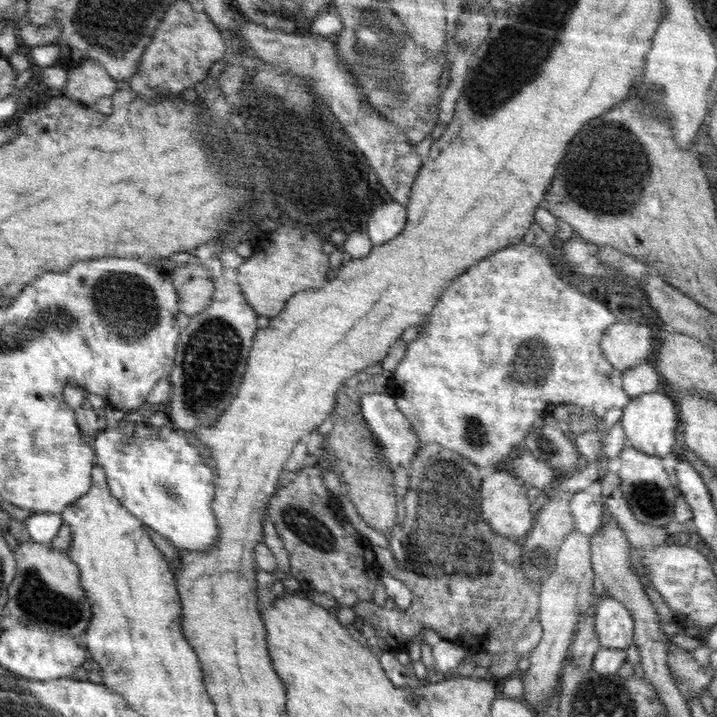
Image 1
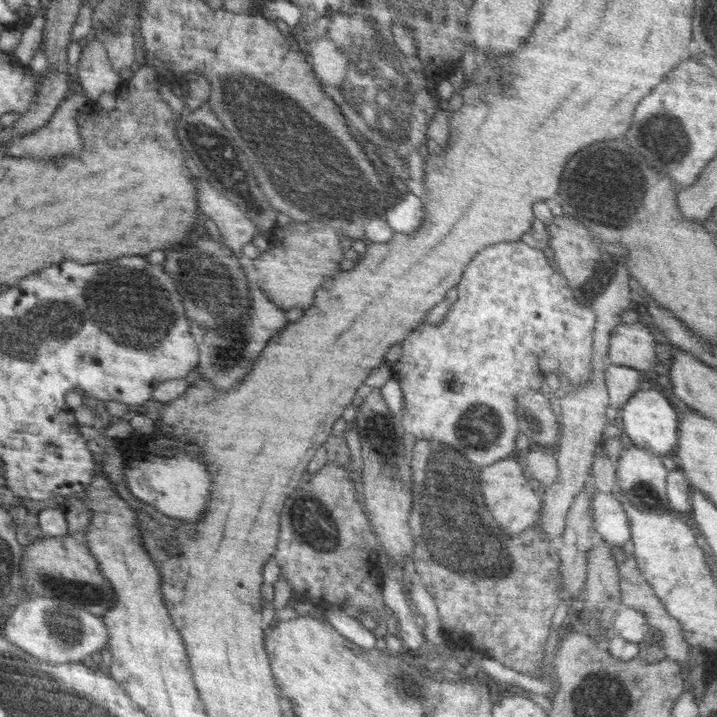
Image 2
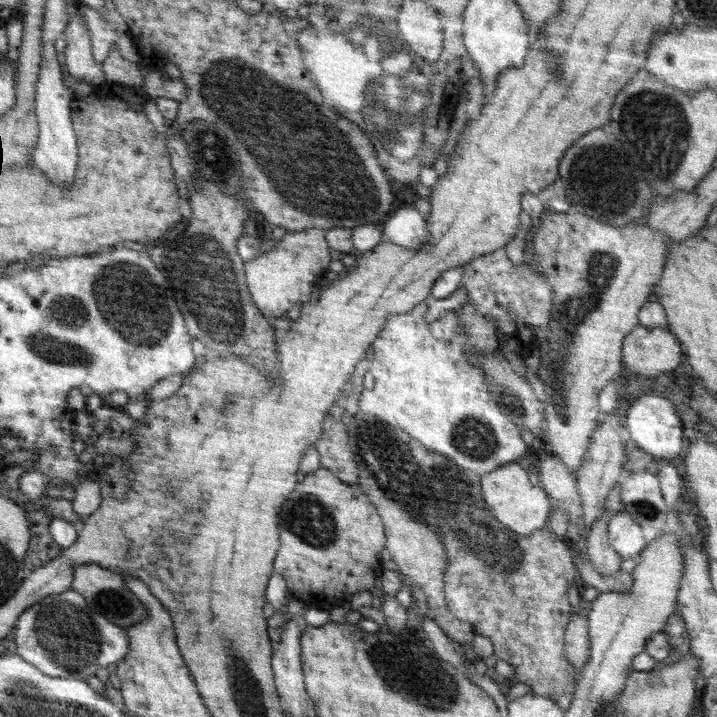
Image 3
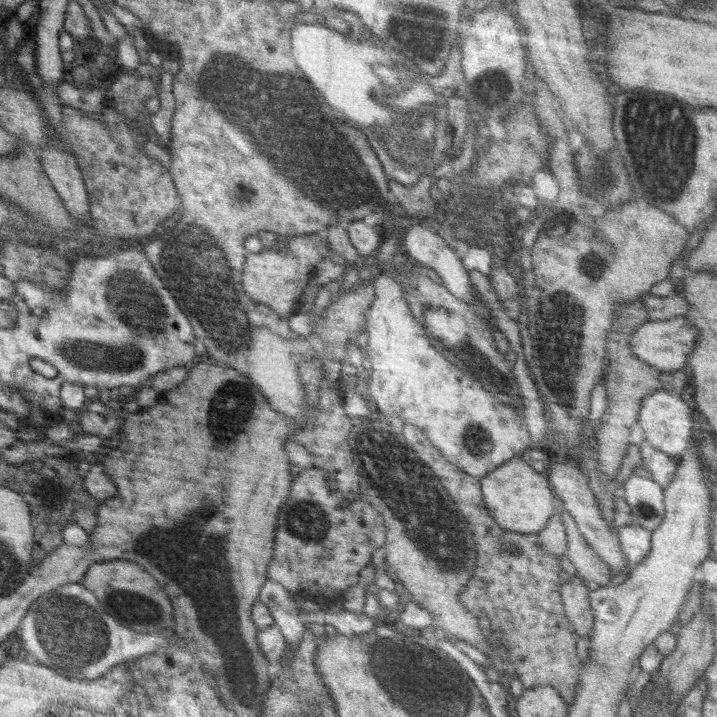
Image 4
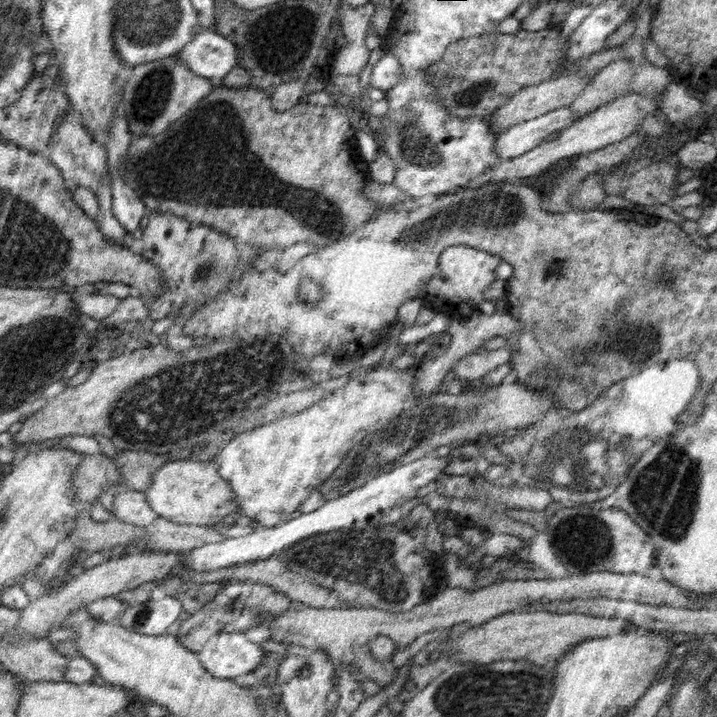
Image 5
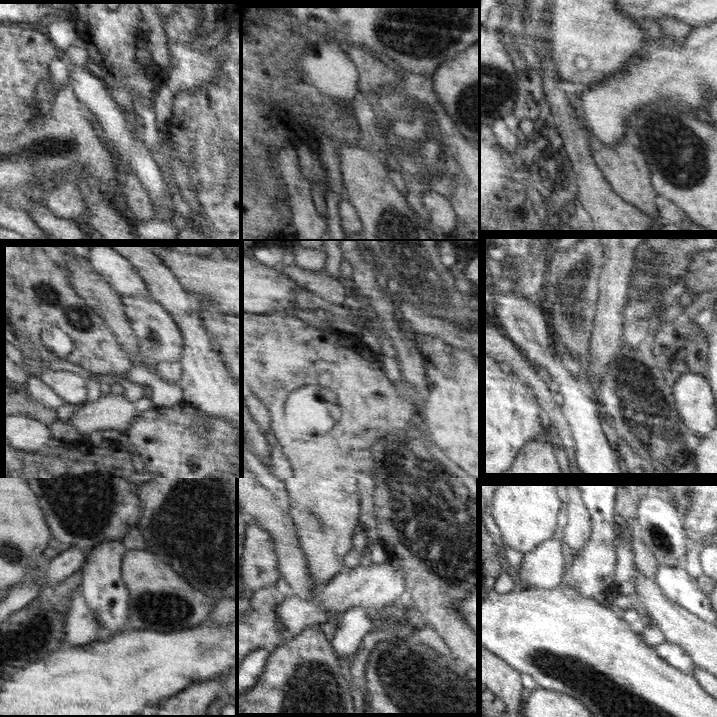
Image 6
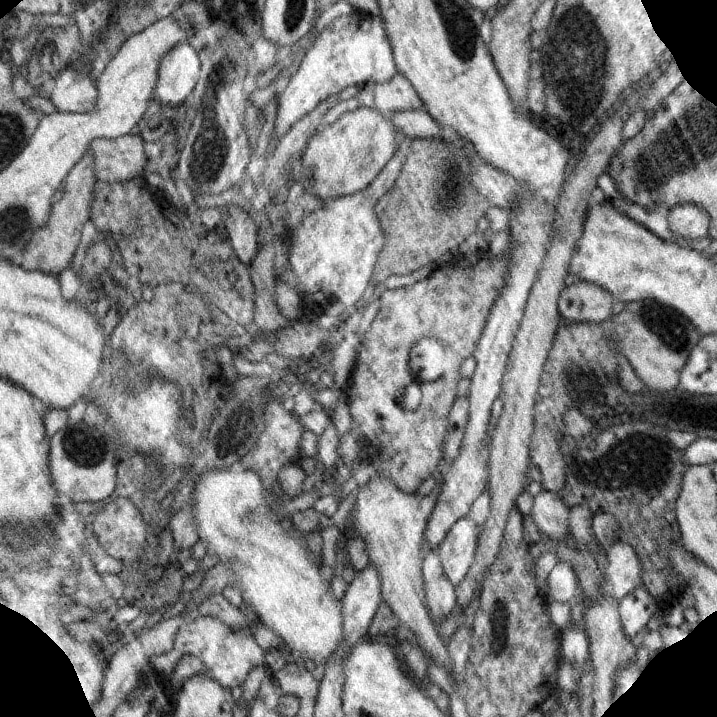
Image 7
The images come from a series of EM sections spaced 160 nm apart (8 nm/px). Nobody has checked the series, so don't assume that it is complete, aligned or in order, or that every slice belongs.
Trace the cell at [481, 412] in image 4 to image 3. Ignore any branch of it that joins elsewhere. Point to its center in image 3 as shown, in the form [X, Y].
[428, 388]

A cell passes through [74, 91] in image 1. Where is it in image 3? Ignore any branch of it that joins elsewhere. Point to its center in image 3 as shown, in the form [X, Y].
[79, 61]

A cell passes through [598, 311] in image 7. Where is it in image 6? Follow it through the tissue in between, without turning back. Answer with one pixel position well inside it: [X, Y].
[261, 568]

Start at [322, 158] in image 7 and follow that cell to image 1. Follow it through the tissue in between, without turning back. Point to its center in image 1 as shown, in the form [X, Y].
[505, 503]

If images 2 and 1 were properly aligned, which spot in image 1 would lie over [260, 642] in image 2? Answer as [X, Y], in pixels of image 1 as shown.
[272, 641]

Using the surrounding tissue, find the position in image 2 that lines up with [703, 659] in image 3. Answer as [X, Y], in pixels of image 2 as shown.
[695, 641]

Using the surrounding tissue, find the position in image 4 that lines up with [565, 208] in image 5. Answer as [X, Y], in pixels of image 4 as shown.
[173, 191]

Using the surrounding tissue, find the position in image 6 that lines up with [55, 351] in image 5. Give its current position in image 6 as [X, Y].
[399, 652]

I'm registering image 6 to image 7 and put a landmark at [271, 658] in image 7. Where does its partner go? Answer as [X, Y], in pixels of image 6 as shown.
[183, 105]

